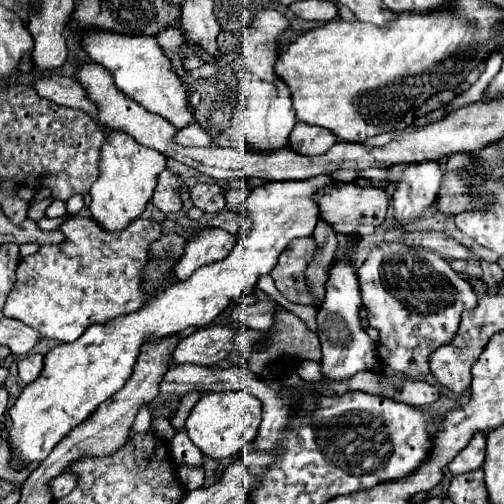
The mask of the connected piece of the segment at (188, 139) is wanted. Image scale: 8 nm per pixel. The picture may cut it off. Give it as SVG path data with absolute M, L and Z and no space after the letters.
M198 122L190 124L186 128L182 128L176 134L176 142L182 146L210 146L212 144L212 136L206 128L202 128Z

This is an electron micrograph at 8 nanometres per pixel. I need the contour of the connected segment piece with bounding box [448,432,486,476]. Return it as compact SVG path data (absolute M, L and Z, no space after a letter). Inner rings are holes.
M478 432L472 436L468 446L464 450L460 450L456 454L456 458L448 464L448 470L454 476L470 472L470 470L478 470L484 464L484 456L486 456L486 436L482 432Z

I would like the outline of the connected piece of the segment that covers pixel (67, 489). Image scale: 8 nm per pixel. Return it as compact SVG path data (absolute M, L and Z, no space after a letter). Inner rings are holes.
M64 472L62 476L54 478L54 480L50 482L50 488L52 488L54 500L64 498L66 494L70 494L70 492L76 488L76 484L78 484L78 478L76 478L76 474L72 474L72 472Z

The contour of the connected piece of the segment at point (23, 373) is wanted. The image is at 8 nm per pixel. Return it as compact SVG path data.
M28 354L18 362L18 376L26 384L30 384L40 376L42 368L44 368L44 356L42 354Z

